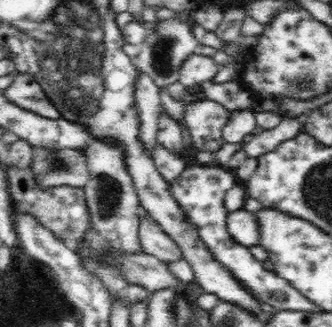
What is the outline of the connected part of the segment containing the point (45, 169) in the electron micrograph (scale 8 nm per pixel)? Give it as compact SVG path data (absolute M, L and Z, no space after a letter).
M32 146L31 167L38 186L42 188L63 185L83 188L90 180L84 150Z

